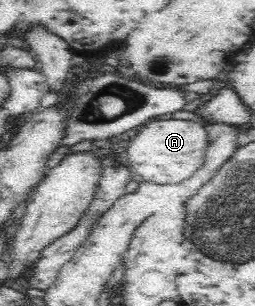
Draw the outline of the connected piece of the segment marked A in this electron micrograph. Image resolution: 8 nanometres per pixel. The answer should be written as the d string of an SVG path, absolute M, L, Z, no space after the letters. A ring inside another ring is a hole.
M153 118L137 127L130 135L126 156L130 169L138 179L178 184L181 180L193 177L203 163L208 133L205 123L199 120Z

